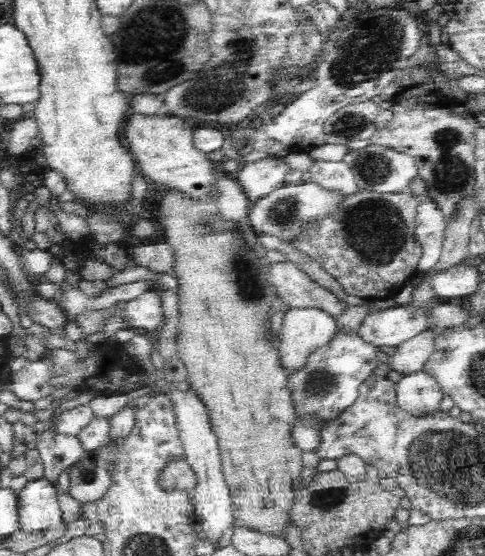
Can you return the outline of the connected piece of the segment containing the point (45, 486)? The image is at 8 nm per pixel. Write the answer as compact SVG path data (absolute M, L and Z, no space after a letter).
M45 478L29 481L17 494L19 523L28 532L42 532L63 522L55 487Z

